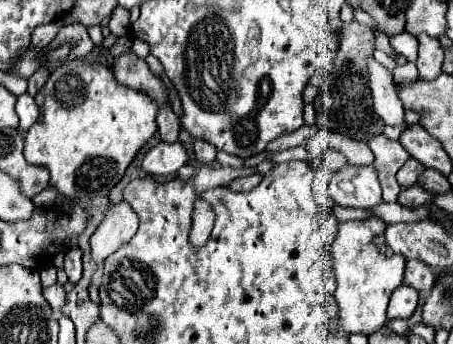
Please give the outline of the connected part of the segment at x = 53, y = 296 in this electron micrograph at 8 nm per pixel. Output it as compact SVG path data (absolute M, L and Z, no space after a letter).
M59 283L51 285L51 287L43 289L43 295L49 301L49 305L53 307L53 311L61 311L61 307L65 303L65 289L63 289L63 285L59 285Z

